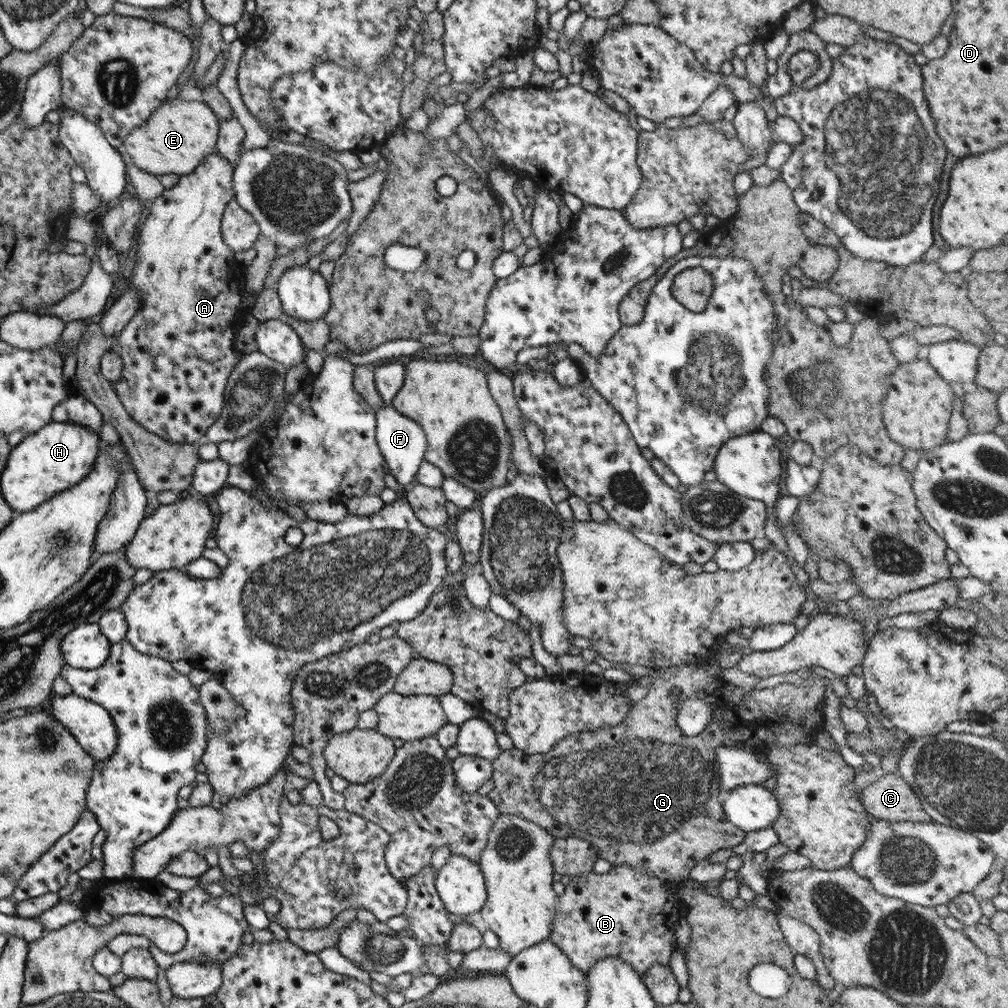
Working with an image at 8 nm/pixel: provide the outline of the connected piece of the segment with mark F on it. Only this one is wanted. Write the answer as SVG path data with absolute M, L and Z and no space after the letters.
M390 405L375 411L374 418L374 440L380 456L384 459L389 475L393 476L404 492L412 484L419 464L423 462L426 439L416 423L398 414Z

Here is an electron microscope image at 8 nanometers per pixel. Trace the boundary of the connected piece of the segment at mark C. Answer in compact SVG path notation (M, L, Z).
M885 773L863 789L863 808L876 819L931 822L921 801L899 773Z

